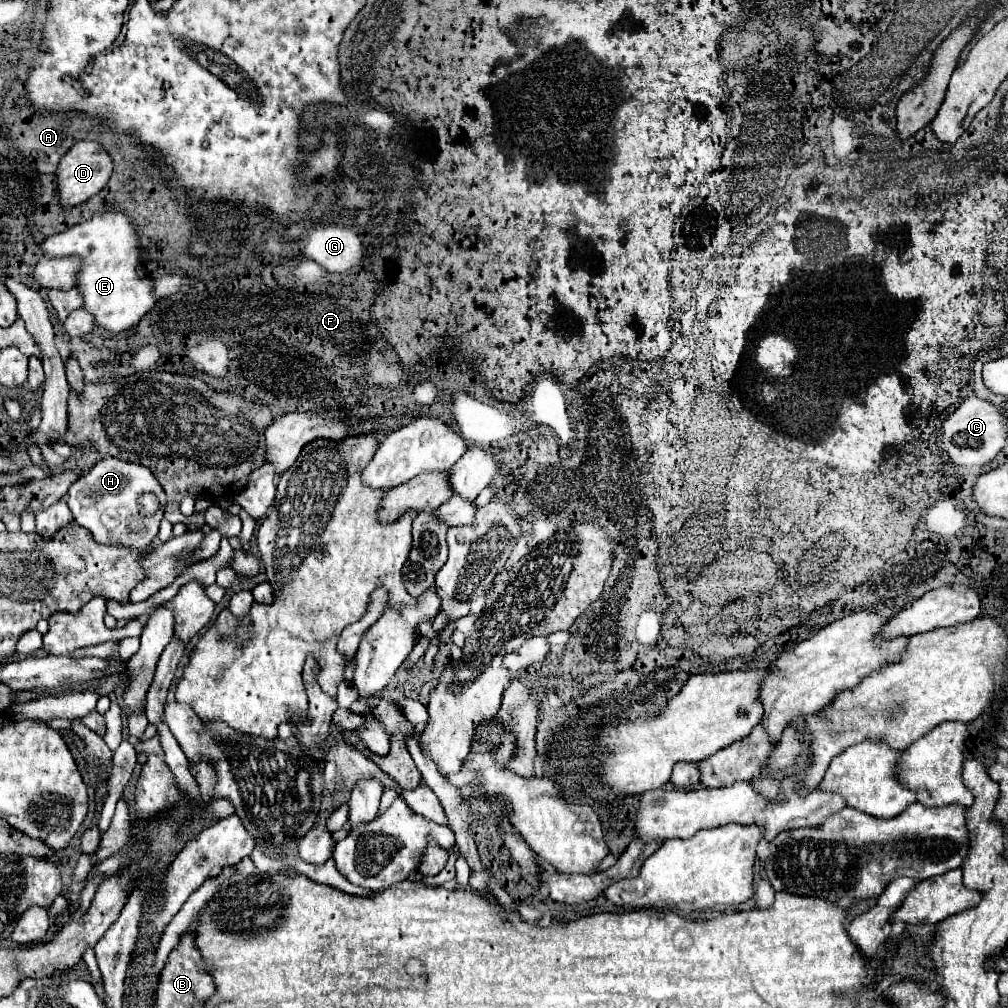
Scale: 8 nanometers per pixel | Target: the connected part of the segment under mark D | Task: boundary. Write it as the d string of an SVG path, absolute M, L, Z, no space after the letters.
M97 141L75 143L65 153L65 157L59 161L59 169L57 169L59 195L61 195L63 207L75 207L75 205L87 201L89 197L93 197L95 193L99 193L107 185L107 179L111 177L111 171L113 171L111 157L107 155L107 151L103 151L103 147Z

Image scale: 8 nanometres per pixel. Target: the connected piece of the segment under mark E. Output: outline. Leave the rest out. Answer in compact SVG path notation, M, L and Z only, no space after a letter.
M97 211L89 221L77 223L77 225L65 229L59 235L47 237L41 243L41 249L49 257L79 255L83 259L83 267L77 275L77 287L83 293L85 309L91 311L95 315L97 323L101 327L105 327L107 331L117 333L117 331L125 331L125 329L133 327L157 303L157 297L155 297L155 291L153 291L153 279L149 277L145 263L139 261L139 257L143 255L143 249L141 249L141 243L139 243L139 235L135 231L135 223L131 223L131 219L127 219L127 215L123 215L119 211Z

